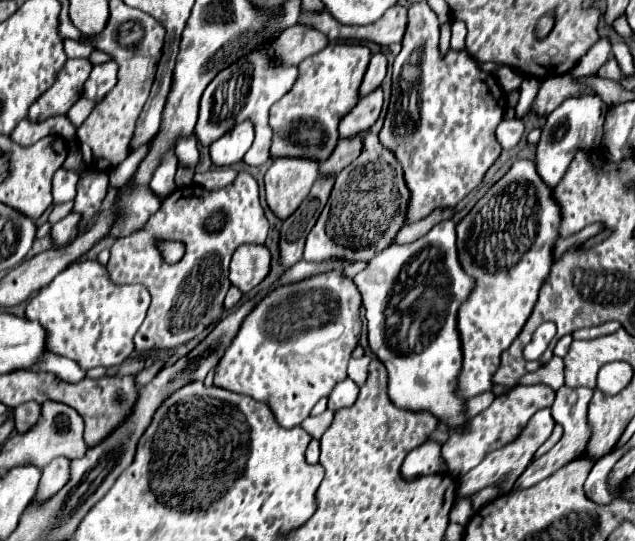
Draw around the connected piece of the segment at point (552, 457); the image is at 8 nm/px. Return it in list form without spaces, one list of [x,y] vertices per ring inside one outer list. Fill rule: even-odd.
[[[564,385],[556,391],[555,402],[553,402],[551,410],[553,410],[555,422],[559,422],[559,424],[565,428],[565,434],[563,434],[563,438],[557,442],[557,446],[553,446],[547,454],[535,458],[535,460],[527,466],[527,470],[517,478],[513,490],[529,488],[529,486],[537,484],[539,480],[547,478],[551,472],[555,472],[555,470],[559,470],[561,466],[565,466],[567,462],[583,456],[583,452],[585,452],[585,442],[589,440],[589,426],[587,426],[587,422],[585,422],[585,406],[589,404],[592,395],[593,390],[584,387],[570,388]]]

